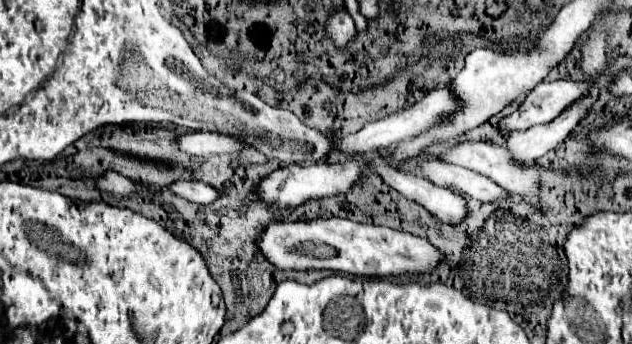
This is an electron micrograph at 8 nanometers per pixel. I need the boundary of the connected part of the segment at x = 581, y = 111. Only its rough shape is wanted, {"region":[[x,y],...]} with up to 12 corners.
{"region":[[592,87],[552,123],[508,137],[518,165],[530,165],[564,141],[598,99]]}

